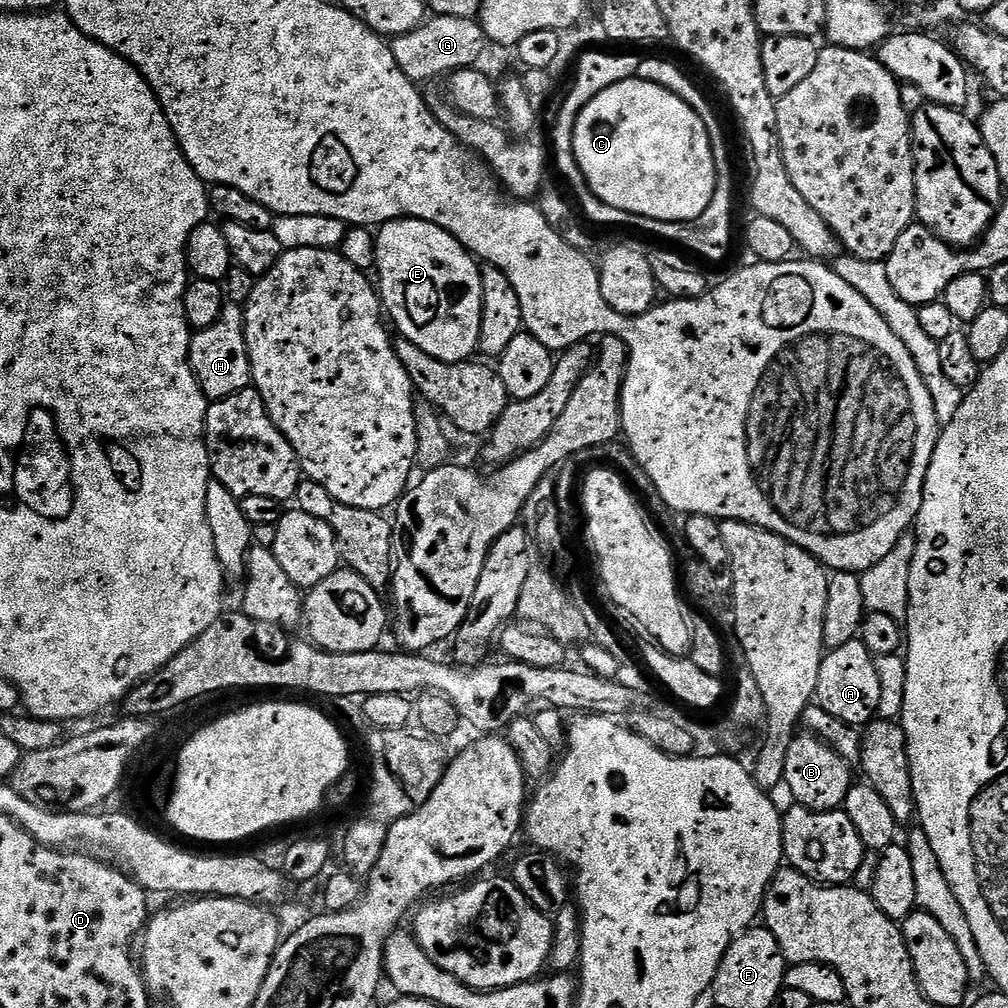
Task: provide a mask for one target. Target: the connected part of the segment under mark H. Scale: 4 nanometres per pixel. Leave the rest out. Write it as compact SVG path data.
M225 303L220 316L211 326L192 332L188 365L209 401L221 400L252 384L252 367L249 366L248 348L244 342L244 310L239 303Z

